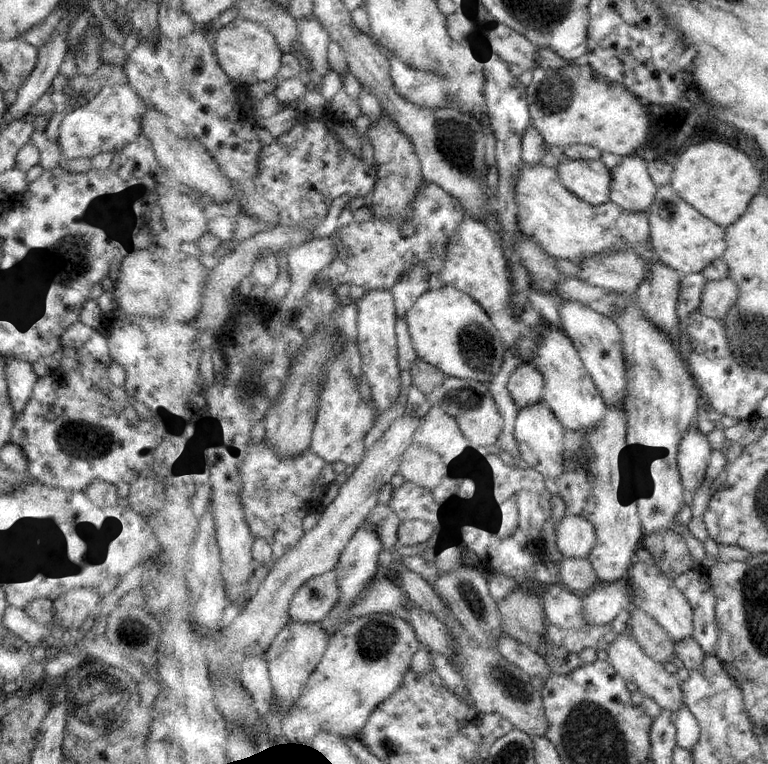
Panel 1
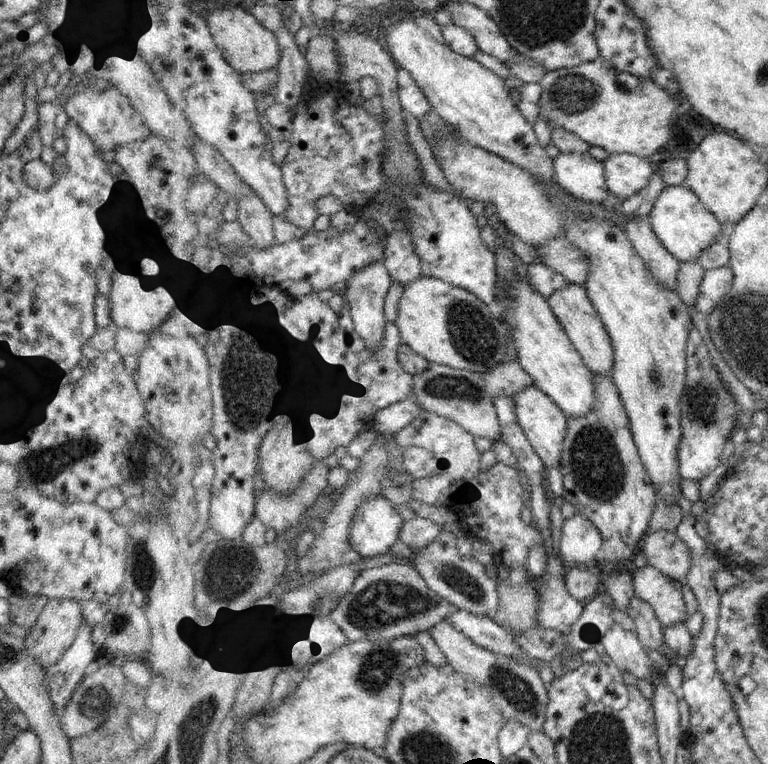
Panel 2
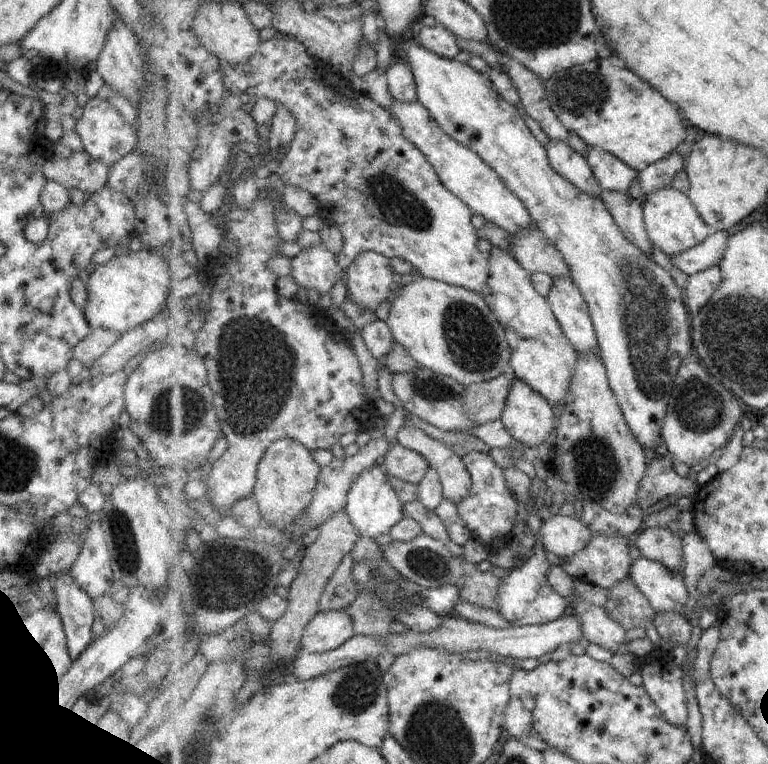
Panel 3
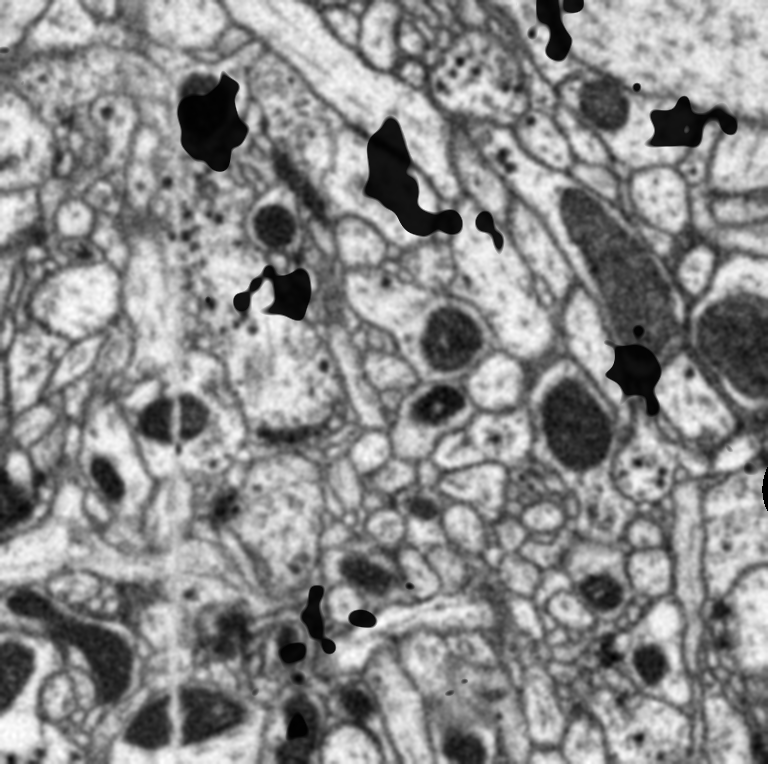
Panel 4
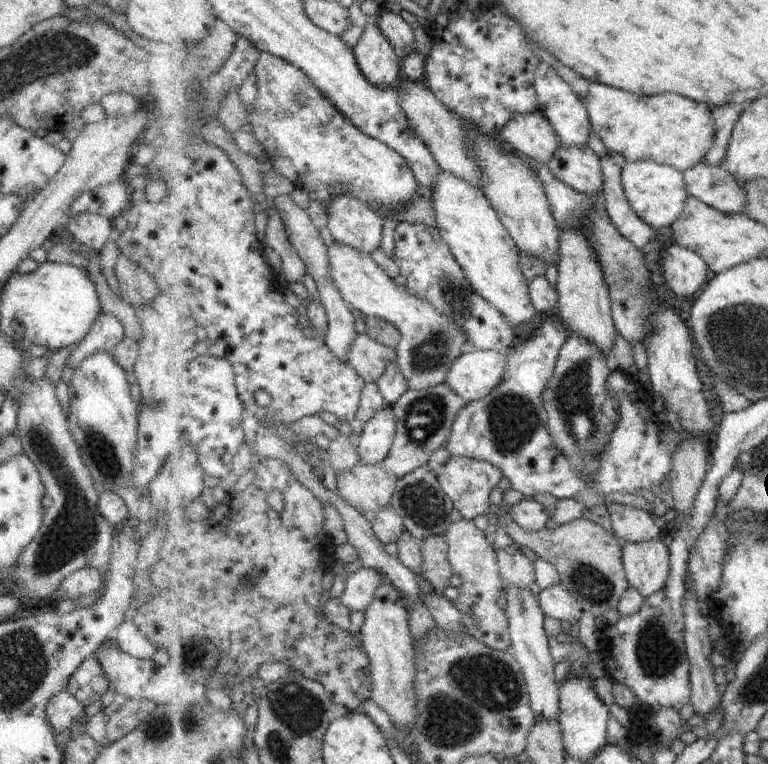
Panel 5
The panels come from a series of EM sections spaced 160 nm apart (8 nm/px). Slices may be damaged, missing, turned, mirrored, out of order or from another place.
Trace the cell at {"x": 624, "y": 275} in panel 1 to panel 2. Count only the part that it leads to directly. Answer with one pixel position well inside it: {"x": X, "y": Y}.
{"x": 559, "y": 254}

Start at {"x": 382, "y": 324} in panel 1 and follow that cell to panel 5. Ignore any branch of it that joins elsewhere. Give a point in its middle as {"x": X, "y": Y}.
{"x": 354, "y": 223}

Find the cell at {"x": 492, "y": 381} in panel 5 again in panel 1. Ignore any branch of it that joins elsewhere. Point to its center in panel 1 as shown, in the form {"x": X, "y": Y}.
{"x": 542, "y": 438}

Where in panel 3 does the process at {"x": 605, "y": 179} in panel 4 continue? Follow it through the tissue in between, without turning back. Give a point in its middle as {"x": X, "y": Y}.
{"x": 628, "y": 213}

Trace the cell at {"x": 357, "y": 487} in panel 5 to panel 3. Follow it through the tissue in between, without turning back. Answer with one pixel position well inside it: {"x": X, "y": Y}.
{"x": 403, "y": 463}

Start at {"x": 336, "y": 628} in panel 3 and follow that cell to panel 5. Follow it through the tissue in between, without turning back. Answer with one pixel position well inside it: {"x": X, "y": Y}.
{"x": 359, "y": 592}

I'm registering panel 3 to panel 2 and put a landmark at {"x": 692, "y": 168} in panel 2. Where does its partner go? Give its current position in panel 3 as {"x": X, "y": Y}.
{"x": 684, "y": 174}

